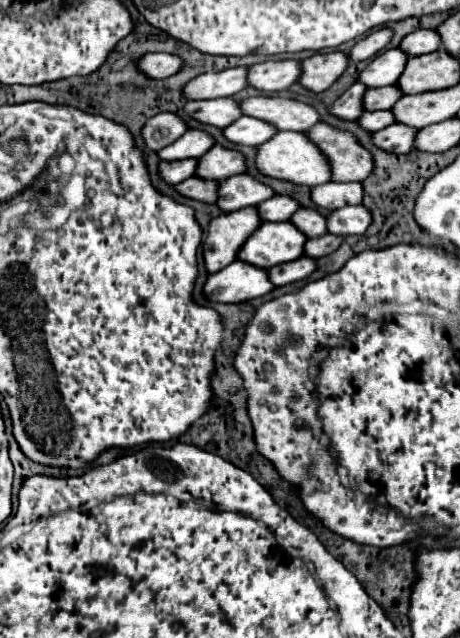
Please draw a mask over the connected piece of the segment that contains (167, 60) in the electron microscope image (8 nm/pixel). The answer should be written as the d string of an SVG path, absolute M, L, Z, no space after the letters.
M145 54L137 60L137 70L147 78L161 80L177 74L177 70L181 70L181 62L177 62L175 54Z

